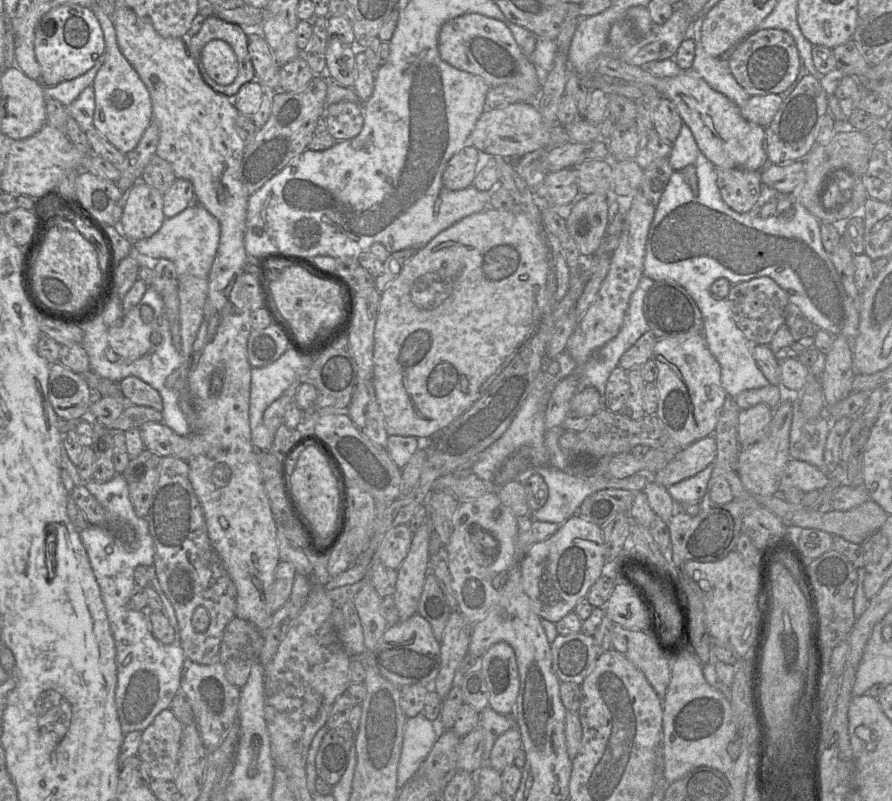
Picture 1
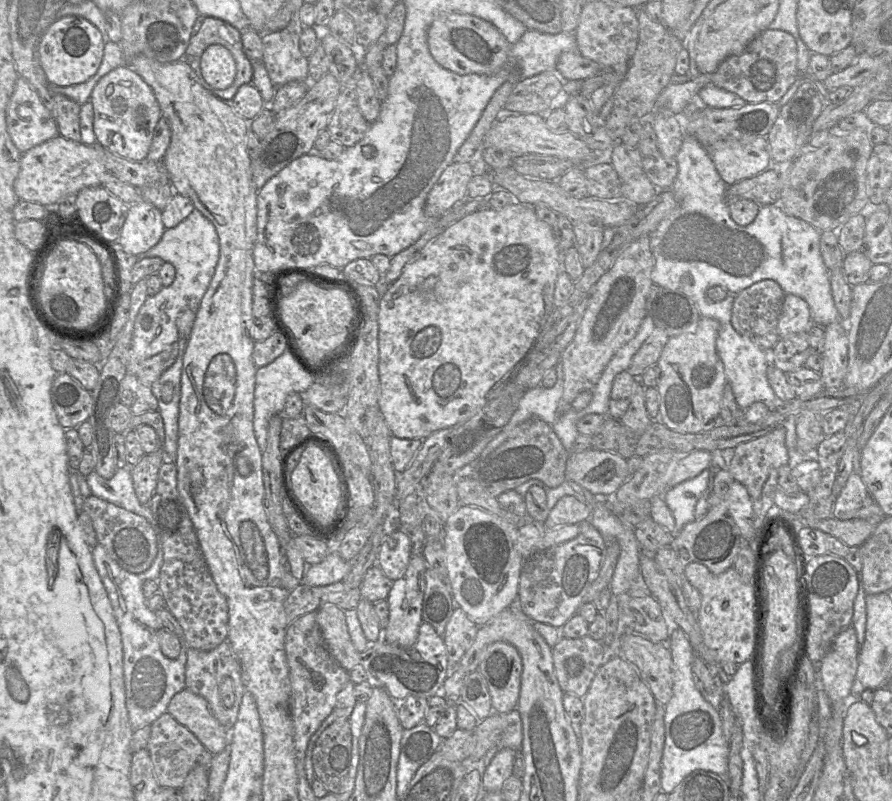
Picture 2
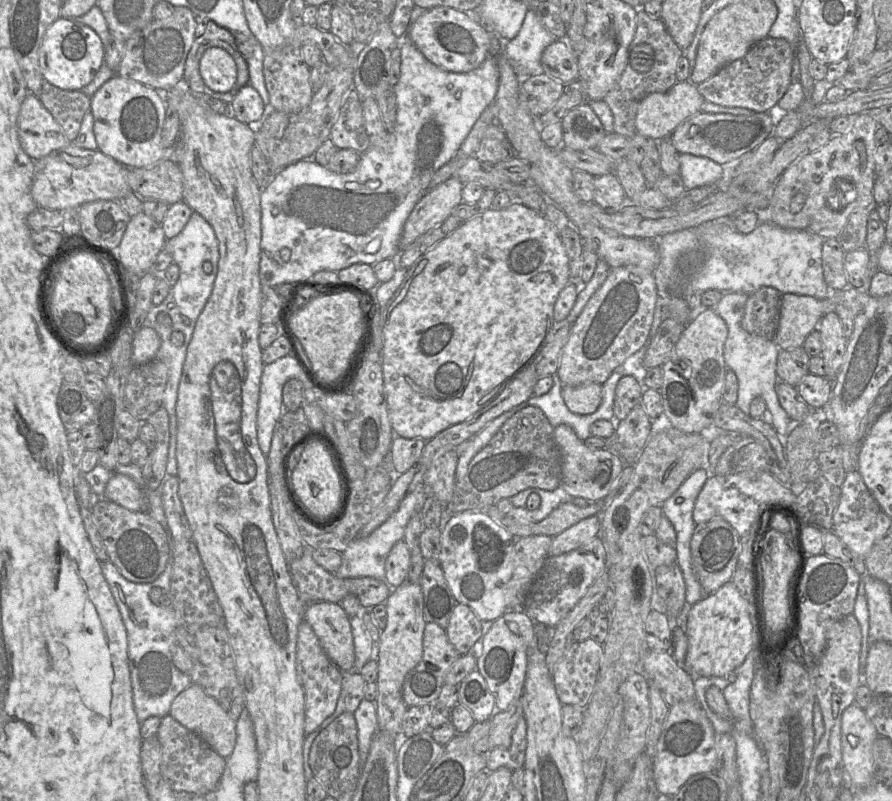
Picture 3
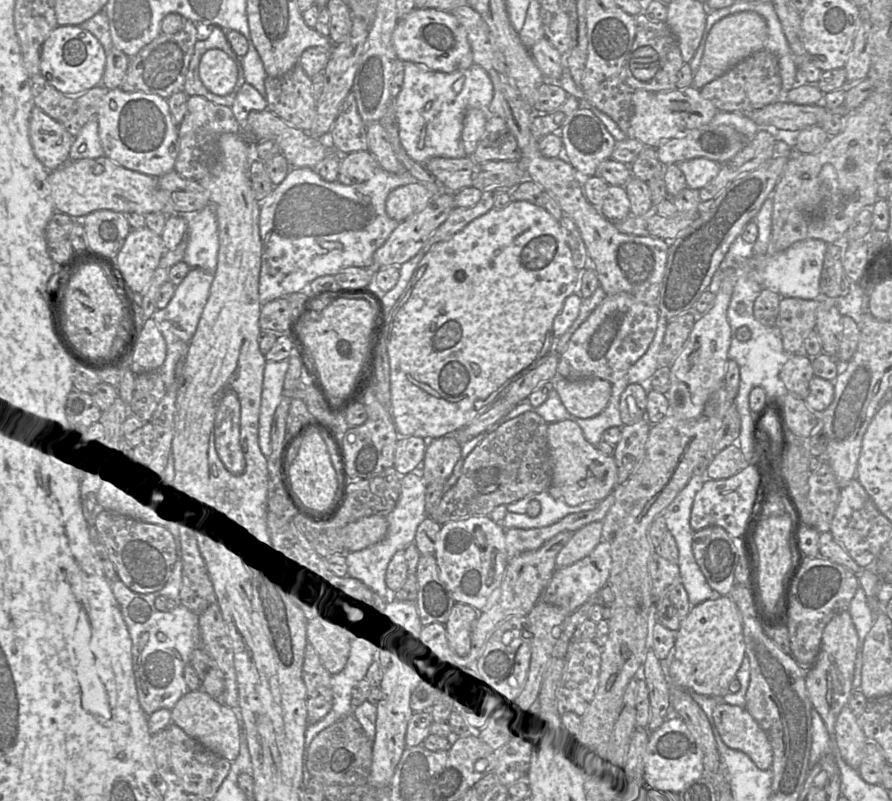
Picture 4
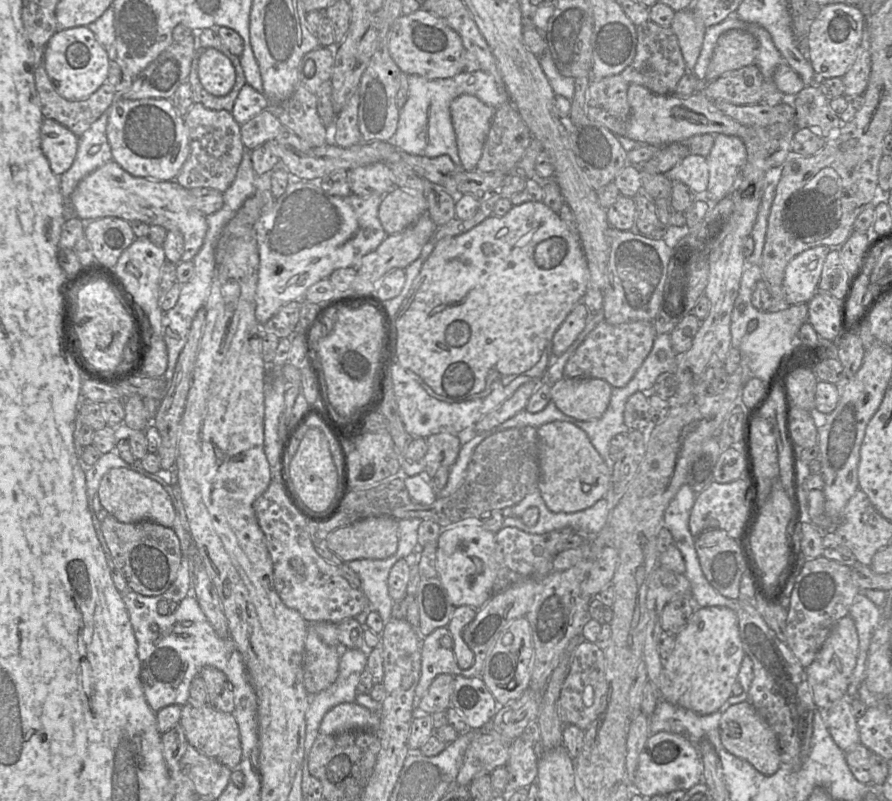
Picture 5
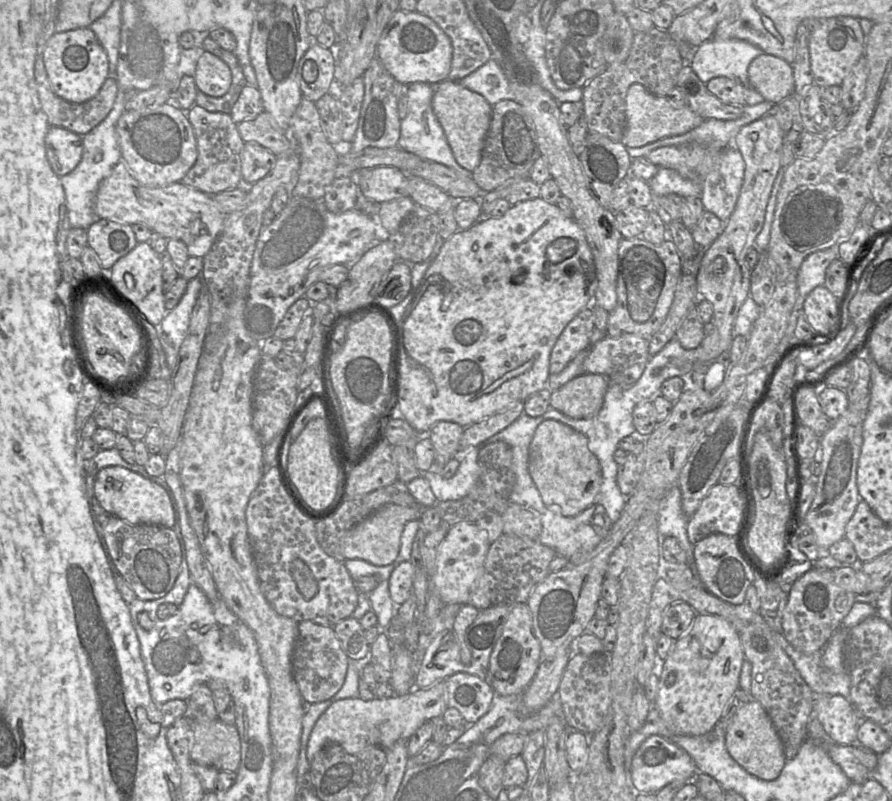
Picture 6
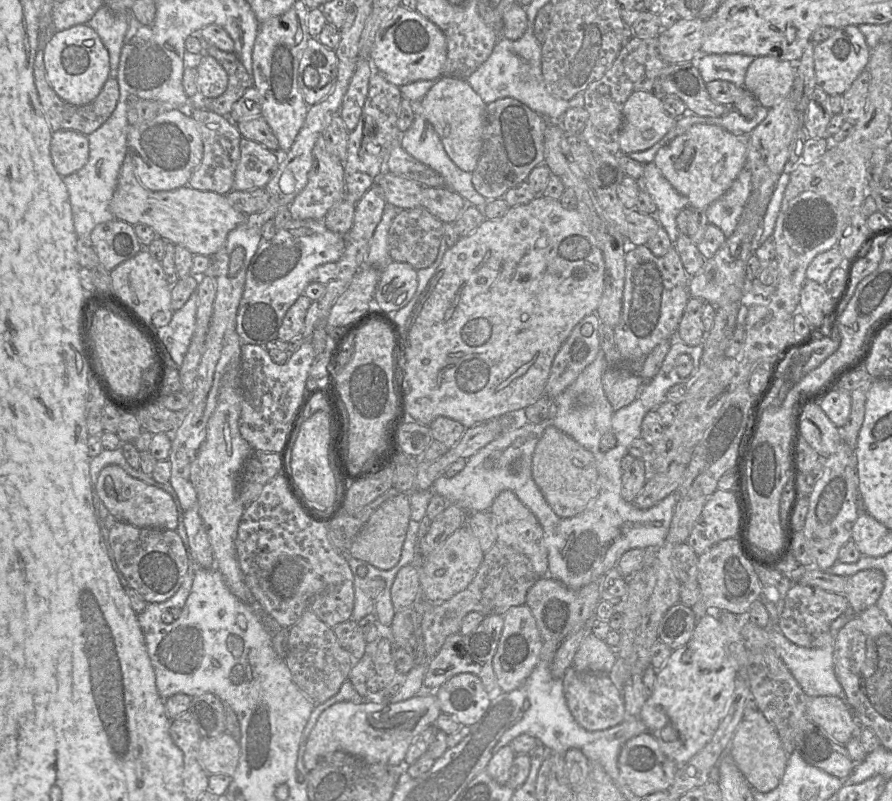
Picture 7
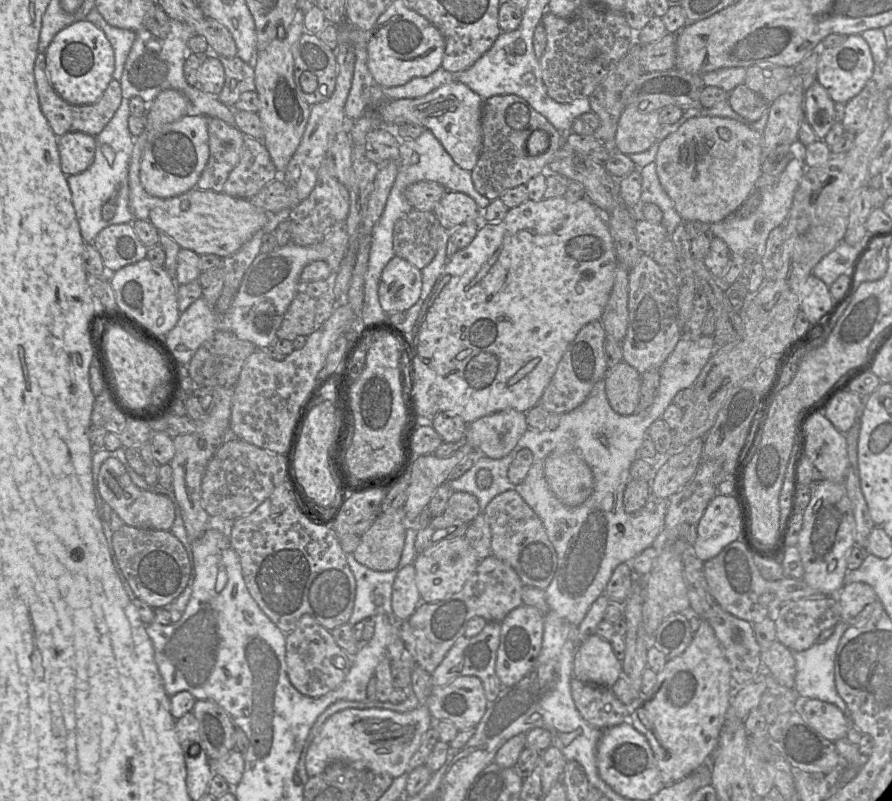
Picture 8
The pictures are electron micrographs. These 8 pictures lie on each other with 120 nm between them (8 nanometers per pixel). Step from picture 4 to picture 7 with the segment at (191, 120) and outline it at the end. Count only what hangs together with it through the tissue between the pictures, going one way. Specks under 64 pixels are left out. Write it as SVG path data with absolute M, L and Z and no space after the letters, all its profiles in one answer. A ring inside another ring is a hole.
M196 108L192 113L196 121L203 143L203 158L193 171L188 186L200 191L211 191L227 195L233 190L234 174L240 160L241 134L237 125L229 117L221 116L204 108Z

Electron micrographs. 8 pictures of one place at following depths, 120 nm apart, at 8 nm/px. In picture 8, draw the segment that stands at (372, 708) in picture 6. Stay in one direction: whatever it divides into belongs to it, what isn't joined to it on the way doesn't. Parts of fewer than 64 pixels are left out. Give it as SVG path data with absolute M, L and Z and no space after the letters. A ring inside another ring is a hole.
M419 705L416 709L398 713L384 709L345 709L330 716L322 725L320 732L310 744L305 761L306 773L316 776L333 762L342 762L355 769L366 769L378 773L389 774L397 778L406 773L408 763L421 744L422 737L435 721L427 705Z

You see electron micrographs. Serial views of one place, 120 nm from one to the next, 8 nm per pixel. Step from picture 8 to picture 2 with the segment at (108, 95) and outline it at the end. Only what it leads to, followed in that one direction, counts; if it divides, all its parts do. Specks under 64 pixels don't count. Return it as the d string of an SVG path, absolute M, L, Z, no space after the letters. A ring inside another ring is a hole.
M54 94L52 115L58 126L59 135L81 142L80 109L81 105L74 100L63 94Z

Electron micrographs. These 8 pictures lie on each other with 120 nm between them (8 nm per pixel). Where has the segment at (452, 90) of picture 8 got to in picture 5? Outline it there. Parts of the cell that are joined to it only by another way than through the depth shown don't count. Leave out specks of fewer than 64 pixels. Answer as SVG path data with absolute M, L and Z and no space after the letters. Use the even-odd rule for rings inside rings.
M469 94L460 95L451 102L451 118L463 170L476 169L495 109Z

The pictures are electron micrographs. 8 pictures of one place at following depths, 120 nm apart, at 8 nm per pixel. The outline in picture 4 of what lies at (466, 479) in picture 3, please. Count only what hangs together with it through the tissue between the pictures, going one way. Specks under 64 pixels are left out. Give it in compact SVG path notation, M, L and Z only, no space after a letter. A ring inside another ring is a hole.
M528 411L505 422L488 434L466 457L458 481L454 486L446 489L430 518L444 525L471 516L486 516L499 505L514 503L529 494L548 492L552 477L547 428L548 423L540 415Z

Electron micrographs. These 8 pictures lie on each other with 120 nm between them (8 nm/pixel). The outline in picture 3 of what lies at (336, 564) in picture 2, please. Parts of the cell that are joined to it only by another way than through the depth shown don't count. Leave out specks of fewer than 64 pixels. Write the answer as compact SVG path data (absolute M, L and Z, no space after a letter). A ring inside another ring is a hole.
M422 486L404 497L397 510L377 529L366 537L357 537L341 553L342 563L339 569L332 573L338 578L372 577L385 580L385 561L392 547L404 539L404 531L409 520L420 511L424 505L426 493Z

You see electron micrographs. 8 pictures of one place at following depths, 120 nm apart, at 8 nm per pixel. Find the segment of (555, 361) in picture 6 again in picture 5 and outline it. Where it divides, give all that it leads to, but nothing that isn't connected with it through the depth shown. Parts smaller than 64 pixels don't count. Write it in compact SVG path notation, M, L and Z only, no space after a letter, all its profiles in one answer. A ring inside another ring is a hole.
M580 301L573 307L566 319L554 333L552 339L553 357L562 355L576 340L586 325L588 314L589 311L583 301Z

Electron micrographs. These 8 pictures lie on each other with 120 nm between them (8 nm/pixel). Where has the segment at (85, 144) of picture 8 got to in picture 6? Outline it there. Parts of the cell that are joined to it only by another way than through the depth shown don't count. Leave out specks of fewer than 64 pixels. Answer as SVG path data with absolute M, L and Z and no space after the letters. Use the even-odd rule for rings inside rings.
M49 126L45 135L46 158L59 177L73 171L83 154L83 138L60 126Z

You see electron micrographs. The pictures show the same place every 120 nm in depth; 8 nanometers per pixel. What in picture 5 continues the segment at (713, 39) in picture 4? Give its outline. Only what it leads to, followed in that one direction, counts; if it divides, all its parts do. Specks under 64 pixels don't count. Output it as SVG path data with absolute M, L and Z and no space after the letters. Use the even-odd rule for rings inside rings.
M728 30L717 40L708 65L705 82L710 83L729 71L754 64L758 44L753 35L742 30Z

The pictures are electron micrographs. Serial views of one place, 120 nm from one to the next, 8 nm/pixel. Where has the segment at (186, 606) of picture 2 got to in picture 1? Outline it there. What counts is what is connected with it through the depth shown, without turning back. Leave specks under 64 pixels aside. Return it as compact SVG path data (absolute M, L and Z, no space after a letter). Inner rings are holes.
M173 456L162 458L159 476L152 492L149 511L143 518L148 522L149 534L154 543L156 576L177 617L185 659L198 664L211 664L218 660L225 628L236 616L237 589L208 537L202 506L189 480L187 461ZM199 606L206 608L210 616L210 625L204 632L195 631L192 625L192 615Z

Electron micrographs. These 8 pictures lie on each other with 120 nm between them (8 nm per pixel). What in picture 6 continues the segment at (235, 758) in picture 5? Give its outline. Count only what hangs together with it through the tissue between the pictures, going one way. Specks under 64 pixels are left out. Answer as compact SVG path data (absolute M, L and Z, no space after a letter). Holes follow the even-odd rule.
M219 719L193 721L194 741L190 751L193 762L214 767L219 771L236 772L240 765L241 744L235 724L225 724Z

